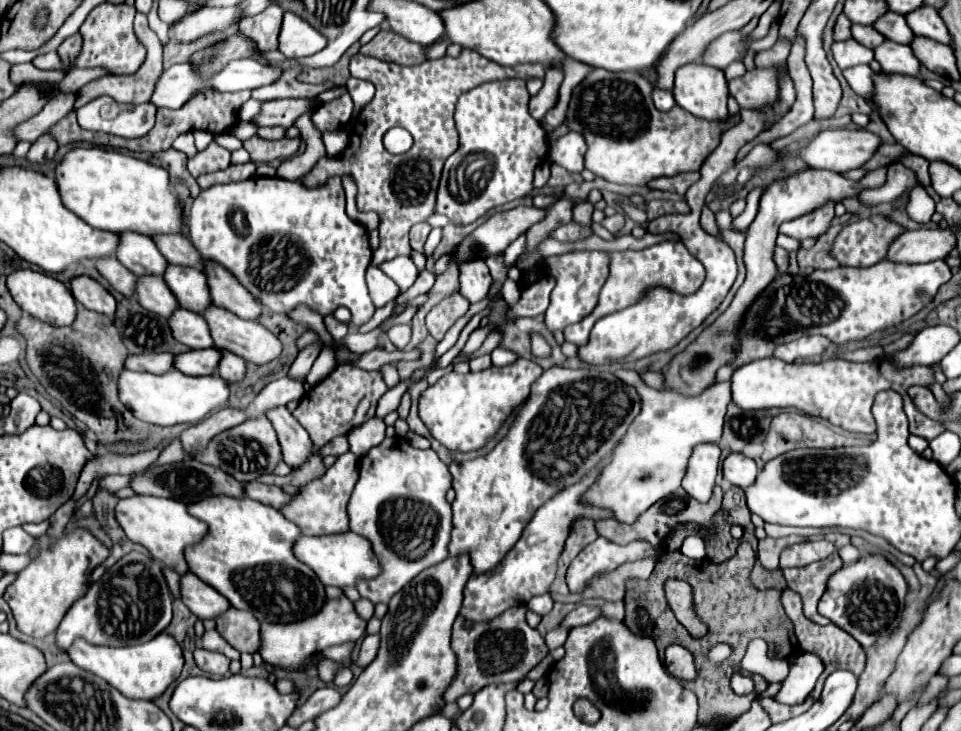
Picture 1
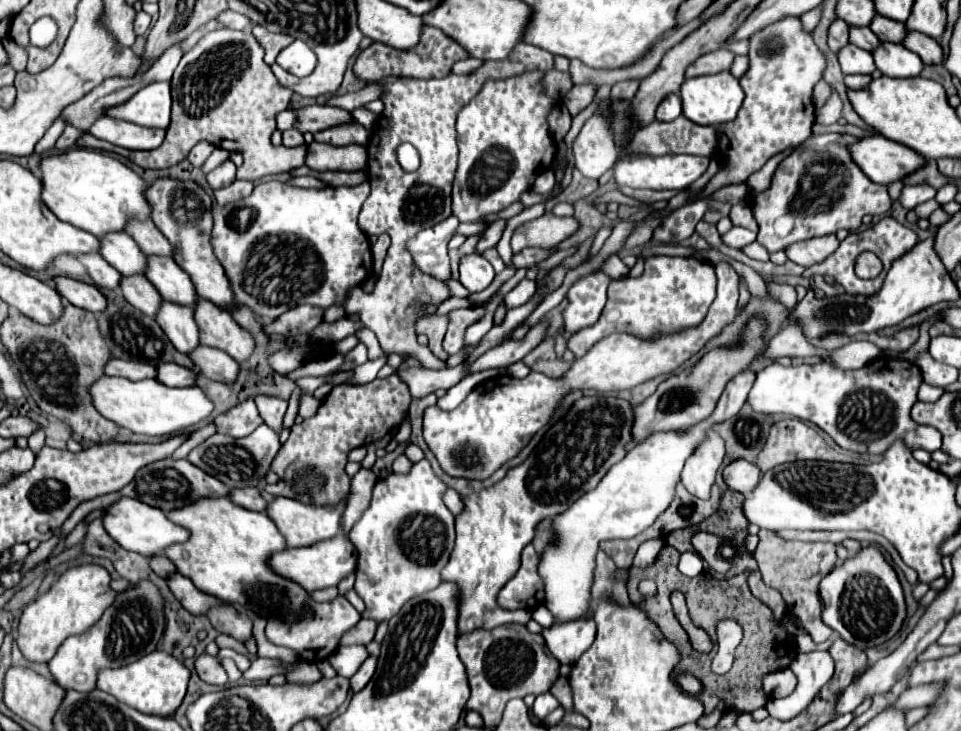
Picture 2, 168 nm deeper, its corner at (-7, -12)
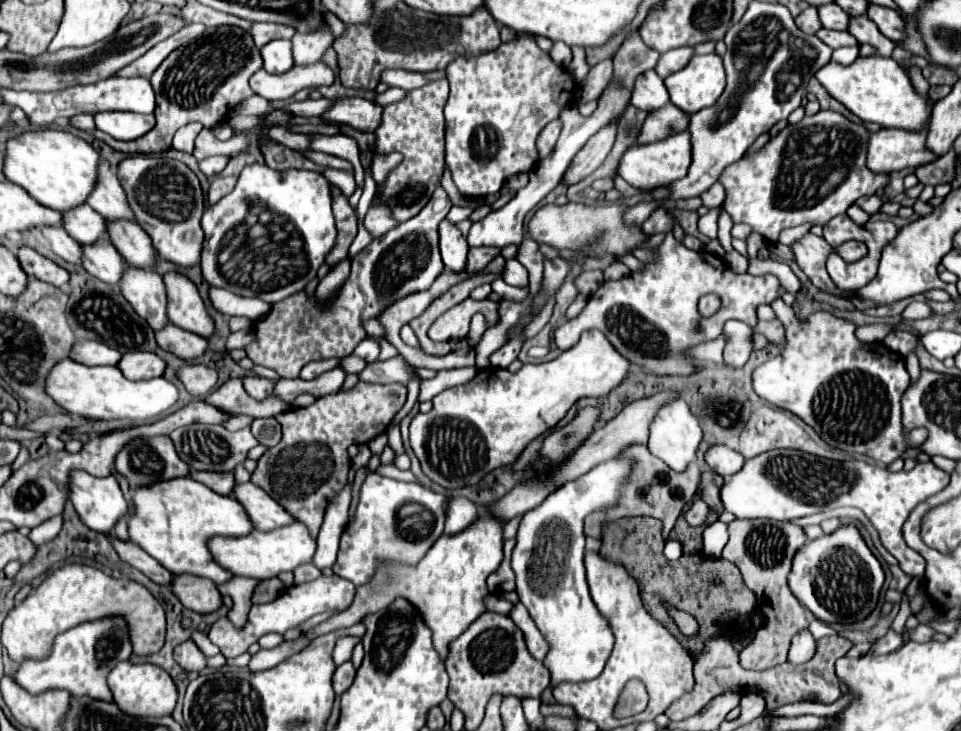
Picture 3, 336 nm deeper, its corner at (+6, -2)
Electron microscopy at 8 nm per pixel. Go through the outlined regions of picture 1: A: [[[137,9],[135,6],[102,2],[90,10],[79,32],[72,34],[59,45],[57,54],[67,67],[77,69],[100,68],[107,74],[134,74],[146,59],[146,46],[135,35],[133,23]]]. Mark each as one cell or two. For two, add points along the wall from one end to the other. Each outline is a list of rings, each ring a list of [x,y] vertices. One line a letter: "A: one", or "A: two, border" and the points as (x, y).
A: two, border (79, 31), (82, 42), (72, 63), (74, 67)

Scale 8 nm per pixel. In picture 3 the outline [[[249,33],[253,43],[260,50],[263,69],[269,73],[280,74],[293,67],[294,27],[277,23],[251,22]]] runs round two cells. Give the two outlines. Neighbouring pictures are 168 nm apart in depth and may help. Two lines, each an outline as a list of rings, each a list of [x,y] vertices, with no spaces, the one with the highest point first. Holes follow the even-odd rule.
[[[251,22],[250,36],[258,50],[266,43],[278,39],[291,39],[294,37],[295,29],[292,26],[277,23]]]
[[[278,39],[266,43],[260,50],[263,69],[276,74],[290,70],[295,64],[292,47],[291,39]]]

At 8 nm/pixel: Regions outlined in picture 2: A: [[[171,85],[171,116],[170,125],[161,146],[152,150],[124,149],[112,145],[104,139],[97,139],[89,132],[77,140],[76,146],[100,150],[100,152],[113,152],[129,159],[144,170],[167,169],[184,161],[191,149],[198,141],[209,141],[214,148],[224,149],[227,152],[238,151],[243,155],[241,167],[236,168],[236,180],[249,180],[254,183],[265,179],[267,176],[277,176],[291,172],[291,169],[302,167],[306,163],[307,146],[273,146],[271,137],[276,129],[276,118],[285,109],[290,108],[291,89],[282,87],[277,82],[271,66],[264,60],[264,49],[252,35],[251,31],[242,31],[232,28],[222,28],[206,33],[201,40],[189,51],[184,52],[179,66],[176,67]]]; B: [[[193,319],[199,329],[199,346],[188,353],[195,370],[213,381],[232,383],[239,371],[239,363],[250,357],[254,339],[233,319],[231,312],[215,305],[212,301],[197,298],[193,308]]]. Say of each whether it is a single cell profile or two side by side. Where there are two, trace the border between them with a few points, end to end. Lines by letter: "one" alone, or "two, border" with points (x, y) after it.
A: one
B: two, border (200, 345), (213, 346), (223, 350), (238, 364)

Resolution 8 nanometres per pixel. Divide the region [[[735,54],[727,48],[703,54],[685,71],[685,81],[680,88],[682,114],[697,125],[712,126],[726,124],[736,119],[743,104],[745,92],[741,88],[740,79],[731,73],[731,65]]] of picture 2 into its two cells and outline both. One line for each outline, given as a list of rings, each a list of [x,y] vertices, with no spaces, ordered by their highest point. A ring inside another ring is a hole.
[[[727,48],[703,54],[702,57],[699,57],[687,67],[685,77],[692,79],[692,77],[717,74],[721,71],[730,70],[735,56]]]
[[[725,70],[717,74],[686,78],[680,88],[680,97],[684,117],[697,125],[716,127],[736,119],[743,104],[745,92],[741,88],[740,79],[736,79],[731,70]]]

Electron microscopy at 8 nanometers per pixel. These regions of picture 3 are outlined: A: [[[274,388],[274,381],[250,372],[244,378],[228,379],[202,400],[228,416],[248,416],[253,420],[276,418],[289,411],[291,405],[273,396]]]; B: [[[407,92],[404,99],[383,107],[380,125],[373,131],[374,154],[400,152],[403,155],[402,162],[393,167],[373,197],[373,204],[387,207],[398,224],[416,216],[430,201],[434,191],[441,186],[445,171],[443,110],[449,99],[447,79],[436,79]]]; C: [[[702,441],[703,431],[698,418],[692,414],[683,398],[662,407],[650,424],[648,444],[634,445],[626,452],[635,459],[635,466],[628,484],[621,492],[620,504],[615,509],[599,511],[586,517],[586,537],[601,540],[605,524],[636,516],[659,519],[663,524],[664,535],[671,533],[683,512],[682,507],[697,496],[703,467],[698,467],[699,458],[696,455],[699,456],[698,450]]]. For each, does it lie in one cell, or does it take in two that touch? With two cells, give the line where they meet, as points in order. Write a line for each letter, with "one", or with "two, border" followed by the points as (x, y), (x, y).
A: two, border (243, 378), (243, 388), (252, 397), (262, 400), (270, 395), (272, 396)
B: one
C: two, border (647, 444), (647, 448), (653, 454), (678, 472), (682, 472), (692, 461), (697, 461)

